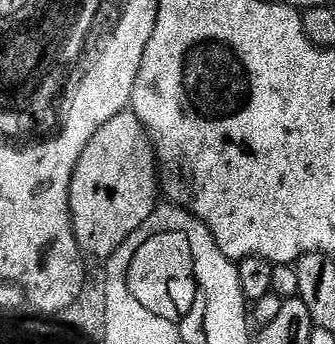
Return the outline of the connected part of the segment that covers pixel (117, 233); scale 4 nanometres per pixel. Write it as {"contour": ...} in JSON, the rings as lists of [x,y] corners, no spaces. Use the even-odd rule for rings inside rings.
{"contour":[[[134,111],[116,114],[116,118],[112,118],[112,122],[108,122],[88,142],[74,171],[70,187],[70,217],[74,220],[74,236],[83,253],[90,255],[91,252],[99,258],[109,258],[154,213],[159,204],[160,180],[156,175],[156,153],[152,137]]]}

